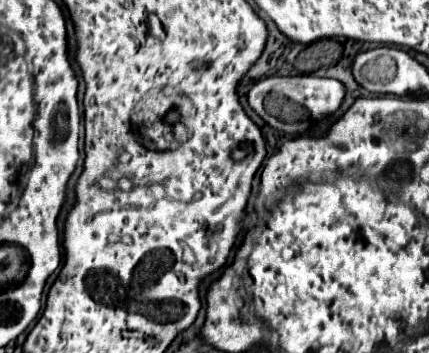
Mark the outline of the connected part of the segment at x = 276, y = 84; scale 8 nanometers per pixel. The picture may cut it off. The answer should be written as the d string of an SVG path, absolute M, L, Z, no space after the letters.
M298 75L298 77L266 77L258 81L248 93L248 103L270 127L284 133L302 135L308 133L314 123L338 111L344 97L346 97L346 87L338 79Z

